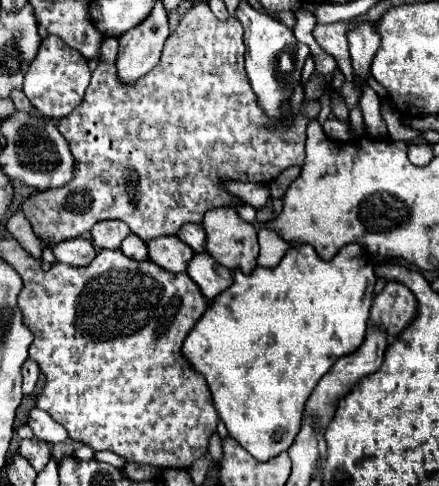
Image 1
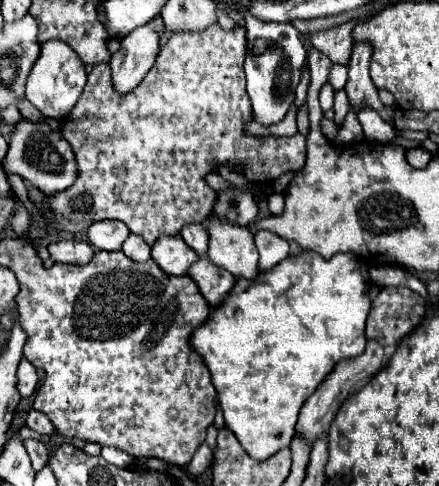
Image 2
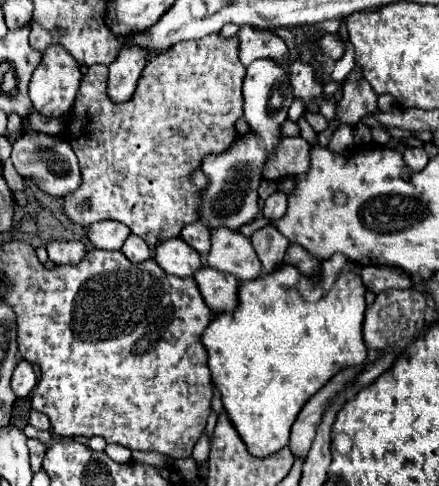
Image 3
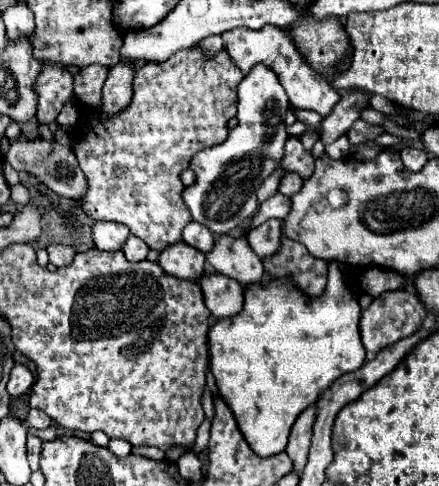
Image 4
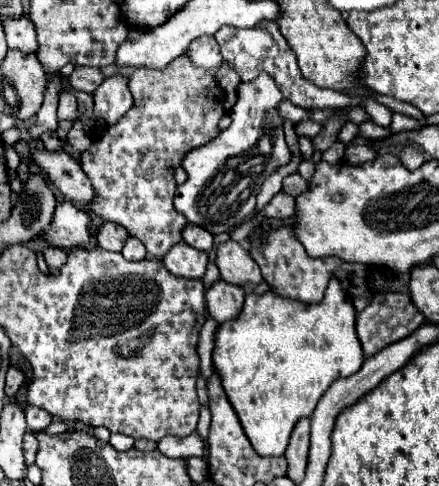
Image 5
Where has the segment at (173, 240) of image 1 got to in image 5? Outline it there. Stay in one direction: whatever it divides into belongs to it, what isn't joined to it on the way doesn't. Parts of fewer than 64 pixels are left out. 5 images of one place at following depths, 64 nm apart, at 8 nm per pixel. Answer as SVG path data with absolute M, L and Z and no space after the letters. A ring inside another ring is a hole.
M184 242L176 244L164 258L164 266L168 272L182 276L182 278L202 278L208 264L208 254L200 252Z

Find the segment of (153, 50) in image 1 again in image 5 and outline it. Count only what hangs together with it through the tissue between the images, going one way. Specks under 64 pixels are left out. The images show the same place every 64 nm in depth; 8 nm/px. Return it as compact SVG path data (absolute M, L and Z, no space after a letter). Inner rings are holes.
M122 76L106 78L94 92L94 116L106 126L114 126L132 106L128 80Z

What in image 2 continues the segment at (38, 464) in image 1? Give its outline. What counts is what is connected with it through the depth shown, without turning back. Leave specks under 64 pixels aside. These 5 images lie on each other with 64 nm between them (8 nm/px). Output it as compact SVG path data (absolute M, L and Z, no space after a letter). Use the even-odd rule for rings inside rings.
M24 440L24 446L26 446L28 456L32 460L32 468L42 470L48 462L48 448L40 440Z

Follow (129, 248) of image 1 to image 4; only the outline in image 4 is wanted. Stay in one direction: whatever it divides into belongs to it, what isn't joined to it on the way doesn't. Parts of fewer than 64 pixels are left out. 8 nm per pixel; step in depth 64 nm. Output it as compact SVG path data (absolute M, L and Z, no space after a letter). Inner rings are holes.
M130 236L130 238L126 240L122 252L124 252L126 260L130 260L130 262L140 262L140 260L146 258L146 254L148 254L148 246L146 246L140 238Z

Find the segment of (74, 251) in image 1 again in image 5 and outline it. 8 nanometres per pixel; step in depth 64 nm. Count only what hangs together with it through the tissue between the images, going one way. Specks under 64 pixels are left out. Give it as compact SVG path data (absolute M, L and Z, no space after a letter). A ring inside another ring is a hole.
M48 246L44 248L44 260L48 264L48 268L62 268L64 262L66 262L66 252L62 248L54 248L54 246Z

